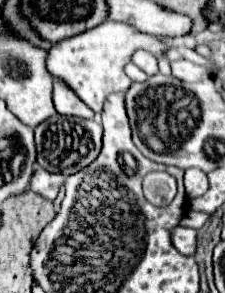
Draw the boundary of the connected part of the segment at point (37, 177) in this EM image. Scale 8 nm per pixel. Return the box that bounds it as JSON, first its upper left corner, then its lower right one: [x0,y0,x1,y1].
[30,167,64,201]

